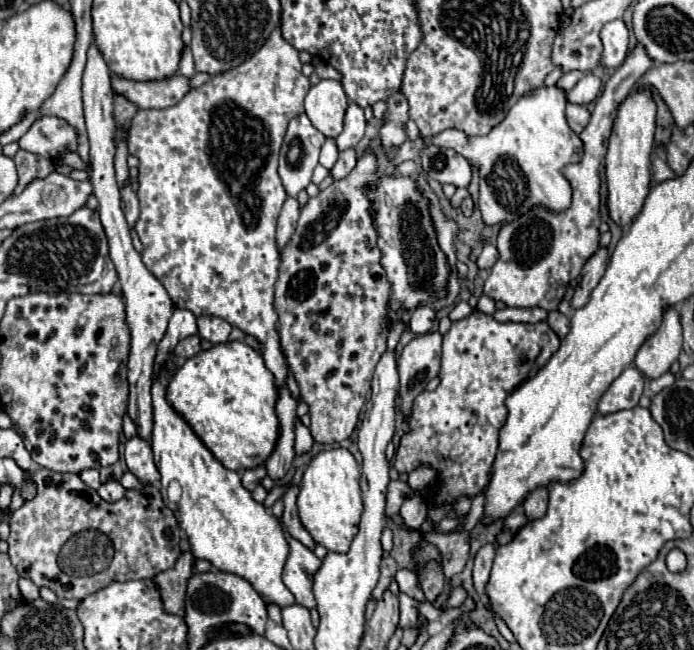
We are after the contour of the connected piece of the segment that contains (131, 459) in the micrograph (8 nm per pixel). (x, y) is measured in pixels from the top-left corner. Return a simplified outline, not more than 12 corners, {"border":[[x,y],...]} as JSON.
{"border":[[141,437],[125,445],[127,469],[145,485],[159,481],[151,445]]}

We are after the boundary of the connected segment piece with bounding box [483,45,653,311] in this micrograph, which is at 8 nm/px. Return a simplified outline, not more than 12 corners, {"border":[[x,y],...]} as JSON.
{"border":[[637,45],[605,83],[563,167],[563,213],[501,225],[483,289],[559,307],[601,239],[599,167],[619,103],[651,65]]}

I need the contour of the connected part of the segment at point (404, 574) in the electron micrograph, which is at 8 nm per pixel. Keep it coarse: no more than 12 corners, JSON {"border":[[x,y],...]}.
{"border":[[399,569],[395,581],[399,589],[423,601],[425,595],[413,571]]}

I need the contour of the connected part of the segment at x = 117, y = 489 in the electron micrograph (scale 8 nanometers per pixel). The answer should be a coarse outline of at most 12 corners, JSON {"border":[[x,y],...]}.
{"border":[[107,481],[99,487],[99,497],[113,503],[125,495],[119,481]]}

